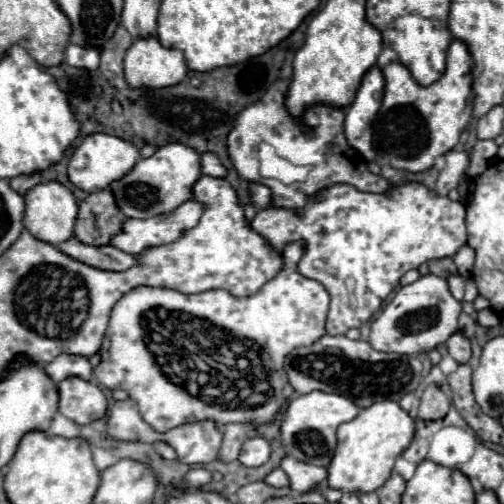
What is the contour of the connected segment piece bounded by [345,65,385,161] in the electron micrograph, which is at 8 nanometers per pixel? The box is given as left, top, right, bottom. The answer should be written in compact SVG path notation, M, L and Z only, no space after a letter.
M371 67L357 91L355 101L345 109L345 137L353 149L357 149L367 161L375 159L375 151L371 145L371 123L381 107L385 89L385 77L381 67Z

